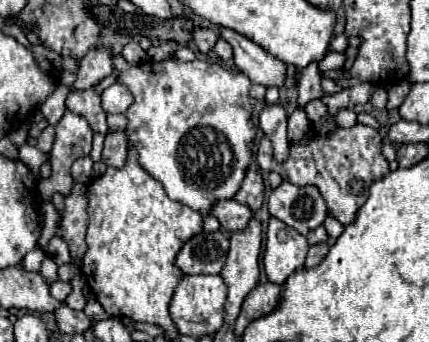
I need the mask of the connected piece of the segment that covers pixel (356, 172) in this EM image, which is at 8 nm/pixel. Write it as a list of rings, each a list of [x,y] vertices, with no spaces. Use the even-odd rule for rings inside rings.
[[[356,123],[350,129],[336,127],[336,129],[328,131],[326,135],[316,131],[316,127],[312,125],[308,135],[304,135],[300,141],[290,143],[290,155],[284,163],[276,163],[272,159],[270,141],[266,141],[266,135],[264,135],[264,137],[260,137],[256,161],[258,161],[260,169],[266,173],[278,171],[284,181],[290,181],[300,187],[302,185],[318,187],[318,191],[322,193],[322,197],[328,205],[328,213],[332,217],[336,217],[342,225],[348,225],[356,219],[356,211],[366,201],[366,187],[372,181],[390,173],[388,161],[382,155],[382,135],[376,129],[362,125],[362,123]],[[352,183],[360,183],[358,193],[354,193]]]

